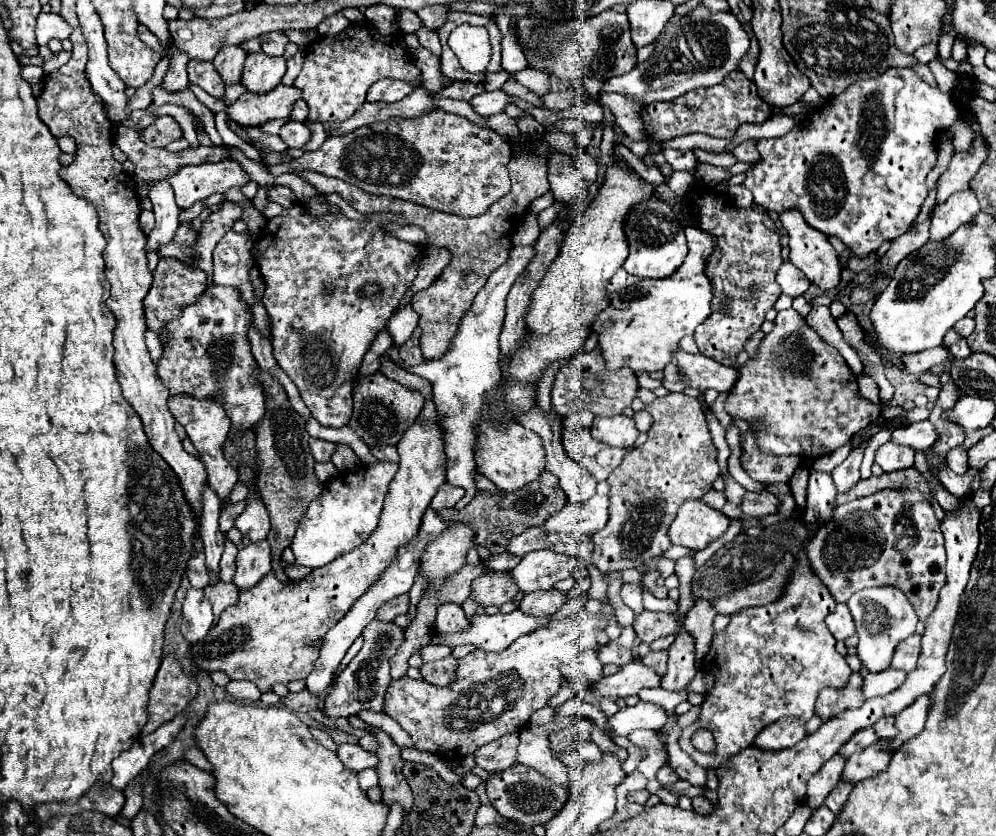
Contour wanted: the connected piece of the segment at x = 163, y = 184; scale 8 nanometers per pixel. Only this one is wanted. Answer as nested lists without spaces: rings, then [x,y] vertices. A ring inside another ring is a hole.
[[[167,180],[151,182],[149,186],[149,200],[153,202],[153,214],[157,224],[153,232],[147,236],[147,252],[157,252],[159,244],[167,244],[175,234],[175,226],[179,226],[179,206],[175,204],[173,188]]]

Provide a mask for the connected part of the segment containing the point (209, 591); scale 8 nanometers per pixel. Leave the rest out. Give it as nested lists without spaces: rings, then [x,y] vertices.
[[[219,582],[219,584],[215,584],[215,586],[205,588],[205,596],[207,596],[207,600],[213,604],[213,614],[215,614],[215,624],[217,624],[221,612],[223,612],[227,606],[235,604],[235,600],[237,600],[237,596],[239,596],[239,588],[237,588],[233,582]]]

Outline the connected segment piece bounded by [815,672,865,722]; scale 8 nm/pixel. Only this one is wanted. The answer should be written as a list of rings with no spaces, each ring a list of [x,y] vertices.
[[[853,672],[843,688],[823,688],[819,692],[819,698],[815,704],[815,714],[825,722],[831,716],[835,716],[847,708],[859,708],[863,702],[865,702],[863,676],[859,672]]]

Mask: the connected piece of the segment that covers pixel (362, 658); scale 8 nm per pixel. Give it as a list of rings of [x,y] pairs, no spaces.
[[[373,620],[365,630],[363,630],[365,644],[359,650],[359,654],[349,662],[349,666],[343,670],[343,674],[337,678],[337,684],[331,688],[329,696],[325,698],[325,708],[323,712],[331,718],[347,718],[351,714],[357,714],[359,710],[375,710],[383,712],[383,696],[385,688],[391,682],[389,674],[389,658],[395,656],[397,648],[405,640],[405,628],[397,626],[395,622],[383,622],[383,620]]]

